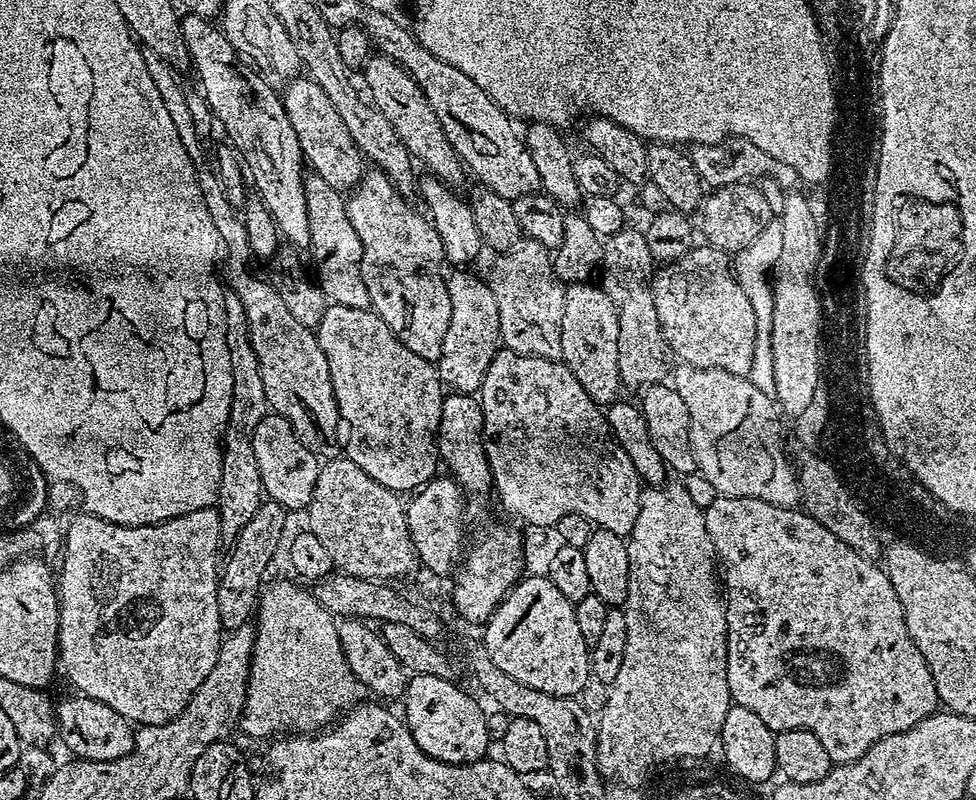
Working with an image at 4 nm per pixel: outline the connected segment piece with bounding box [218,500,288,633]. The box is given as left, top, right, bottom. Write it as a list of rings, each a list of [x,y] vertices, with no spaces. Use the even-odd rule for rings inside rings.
[[[263,501],[258,513],[243,527],[237,540],[230,547],[220,570],[218,586],[220,627],[225,633],[238,630],[253,619],[263,587],[259,581],[260,572],[277,557],[275,554],[286,526],[286,516],[287,511],[280,504]]]

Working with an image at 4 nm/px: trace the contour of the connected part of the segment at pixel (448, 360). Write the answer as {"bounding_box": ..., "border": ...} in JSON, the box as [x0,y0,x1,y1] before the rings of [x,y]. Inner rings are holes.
{"bounding_box":[435,270,501,394],"border":[[[456,270],[447,277],[450,294],[450,326],[446,326],[446,338],[442,342],[442,354],[435,361],[436,371],[440,373],[440,382],[445,389],[456,394],[476,394],[482,386],[482,378],[486,378],[486,370],[490,370],[490,362],[494,362],[496,353],[501,351],[500,323],[498,322],[498,302],[494,302],[494,294],[487,279],[478,277],[472,270]]]}

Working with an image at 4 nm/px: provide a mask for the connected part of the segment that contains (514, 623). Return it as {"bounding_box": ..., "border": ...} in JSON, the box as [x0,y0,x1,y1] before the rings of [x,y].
{"bounding_box":[483,575,590,697],"border":[[[547,575],[527,576],[510,589],[494,614],[483,625],[484,650],[490,654],[490,658],[494,658],[494,666],[498,666],[498,670],[506,670],[510,678],[518,678],[518,682],[534,686],[534,690],[542,690],[551,696],[579,697],[579,692],[590,681],[590,646],[578,630],[574,606],[560,593],[558,586],[548,580]]]}

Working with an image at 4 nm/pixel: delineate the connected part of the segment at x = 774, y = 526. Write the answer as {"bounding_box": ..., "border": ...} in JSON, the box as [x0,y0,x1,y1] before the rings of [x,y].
{"bounding_box":[704,494,940,765],"border":[[[719,494],[711,497],[713,500],[706,504],[704,508],[704,517],[706,518],[706,530],[710,530],[710,542],[714,542],[716,547],[716,555],[718,557],[719,567],[722,569],[722,588],[726,593],[726,622],[728,623],[728,681],[730,682],[730,694],[732,695],[733,705],[751,710],[755,716],[762,718],[762,722],[766,726],[770,726],[770,730],[774,734],[781,732],[809,732],[814,734],[814,738],[818,738],[820,747],[828,752],[829,761],[833,765],[852,764],[855,760],[866,755],[873,746],[882,738],[886,738],[890,734],[898,734],[905,732],[911,728],[915,728],[918,722],[922,722],[927,716],[937,711],[940,704],[938,690],[934,686],[934,678],[930,674],[930,666],[926,666],[926,658],[922,658],[922,654],[918,650],[918,646],[914,646],[914,638],[910,638],[910,630],[906,630],[906,618],[901,606],[896,604],[895,597],[891,596],[890,590],[886,590],[884,583],[876,578],[876,568],[873,568],[873,562],[865,562],[862,554],[858,554],[858,550],[854,550],[854,546],[846,546],[846,542],[842,542],[842,538],[834,538],[834,534],[830,534],[830,530],[826,526],[822,526],[822,522],[818,522],[814,517],[808,515],[807,512],[799,507],[783,508],[782,506],[774,506],[770,502],[762,502],[758,498],[746,498],[745,496],[721,496]]]}

